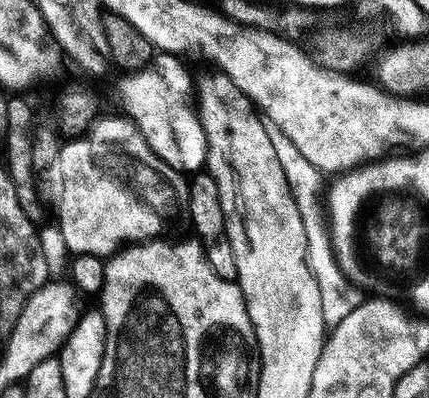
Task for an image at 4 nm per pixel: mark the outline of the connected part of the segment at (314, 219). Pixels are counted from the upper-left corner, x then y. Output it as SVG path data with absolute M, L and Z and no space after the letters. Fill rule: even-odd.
M267 120L264 121L264 127L267 131L267 137L269 137L270 143L274 146L275 156L278 157L279 164L282 165L283 174L287 179L287 184L292 190L292 195L295 196L295 204L299 209L299 216L303 219L303 228L307 235L307 264L309 270L311 270L313 276L315 276L317 285L321 292L324 324L328 329L333 329L338 326L339 322L342 321L348 313L353 312L355 308L359 306L363 300L363 292L360 287L356 287L352 282L350 282L349 278L346 277L339 268L338 262L334 256L333 244L329 238L325 208L322 204L323 194L321 198L321 179L323 179L323 174L320 170L314 168L314 165L311 164L311 162L307 160L301 152L299 152L298 145L292 143L291 138L288 137L281 128L279 128L279 124Z

